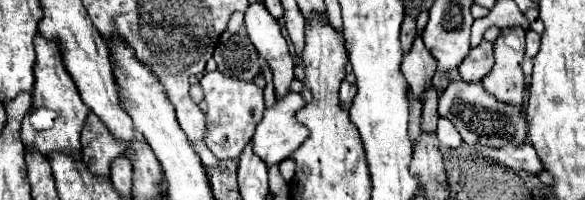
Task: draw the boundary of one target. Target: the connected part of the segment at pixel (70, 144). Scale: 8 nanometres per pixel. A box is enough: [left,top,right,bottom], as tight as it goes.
[22,35,90,159]

